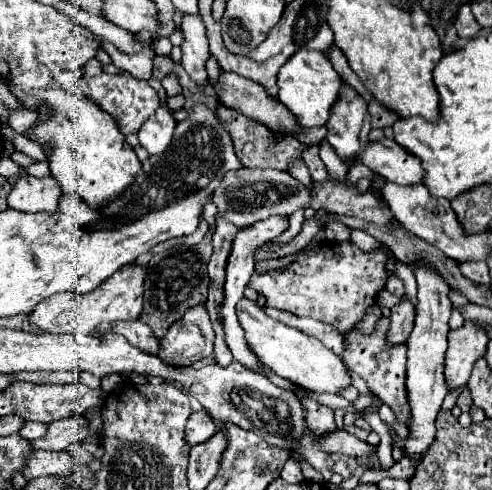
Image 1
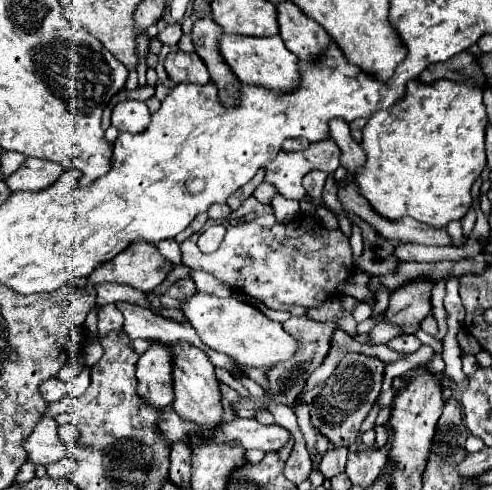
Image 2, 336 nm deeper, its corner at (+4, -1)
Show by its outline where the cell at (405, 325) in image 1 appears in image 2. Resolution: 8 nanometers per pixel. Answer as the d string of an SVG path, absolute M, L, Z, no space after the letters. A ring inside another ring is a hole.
M348 353L324 383L318 397L312 401L310 423L334 447L350 447L358 441L358 431L372 405L380 395L384 379L384 363L376 357L362 357L362 353Z

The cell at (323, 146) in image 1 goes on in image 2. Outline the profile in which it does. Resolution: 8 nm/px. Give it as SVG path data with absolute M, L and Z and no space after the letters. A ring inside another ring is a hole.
M222 33L218 39L218 51L224 57L224 63L230 67L230 71L238 77L242 83L268 87L274 91L290 91L296 89L298 81L298 69L296 61L298 57L294 53L288 53L284 41L280 41L280 35L272 37L244 37L244 35L226 35Z

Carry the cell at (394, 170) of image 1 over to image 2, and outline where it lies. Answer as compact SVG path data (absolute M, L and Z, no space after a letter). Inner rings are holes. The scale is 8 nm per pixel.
M318 141L318 143L310 143L308 149L304 151L280 151L274 159L270 159L264 165L264 183L274 185L274 189L284 195L286 199L300 201L306 196L306 191L302 188L302 177L312 171L312 169L320 169L326 173L334 173L340 167L340 149L336 149L336 145L332 145L332 141Z

